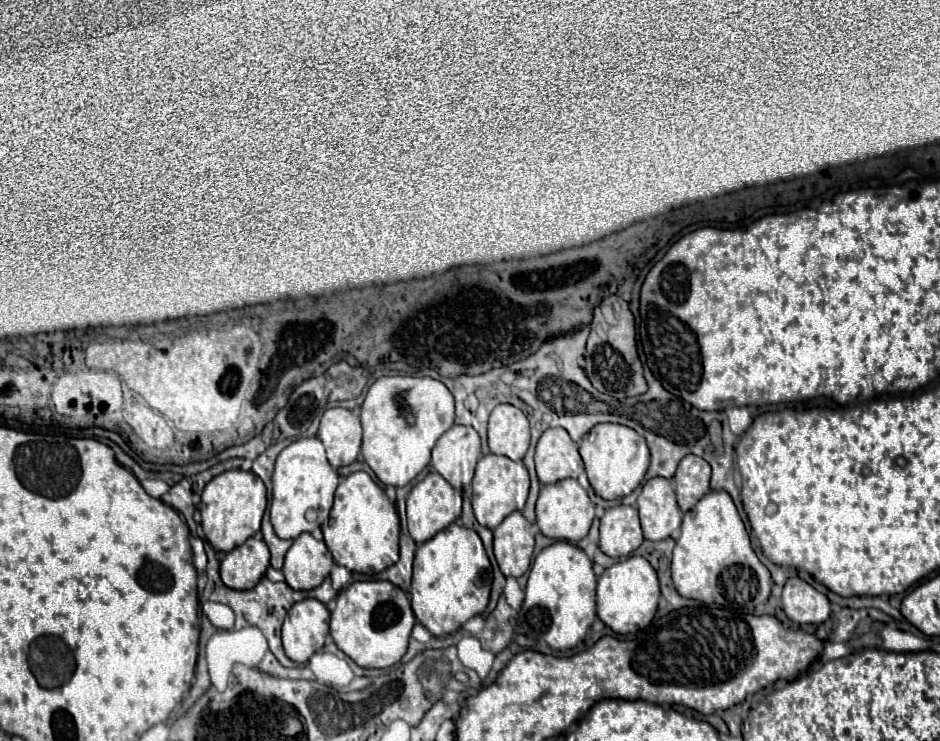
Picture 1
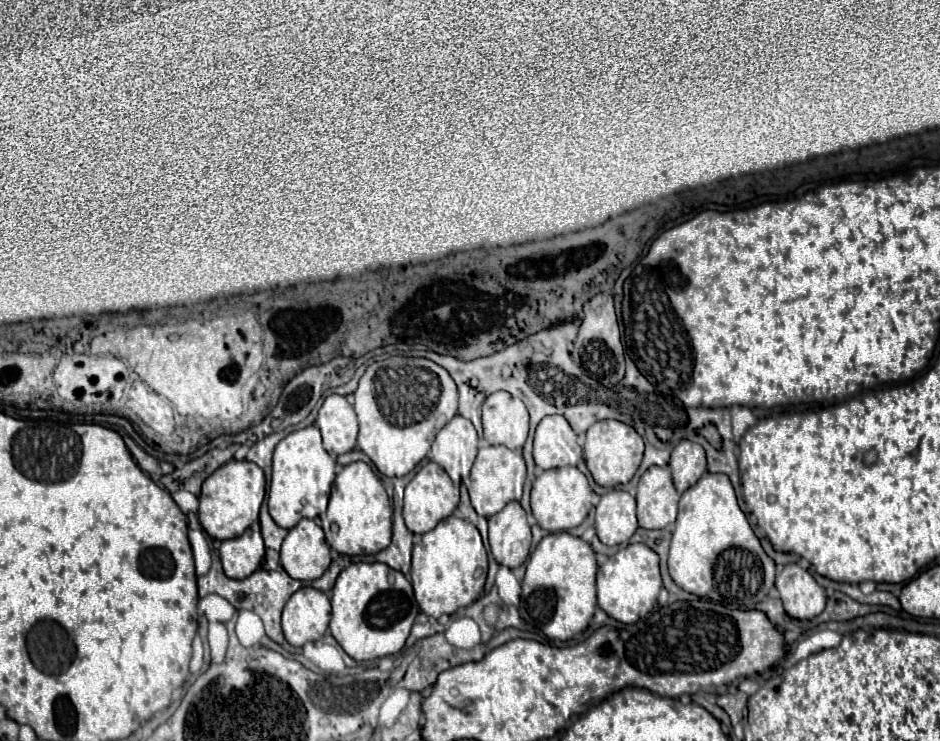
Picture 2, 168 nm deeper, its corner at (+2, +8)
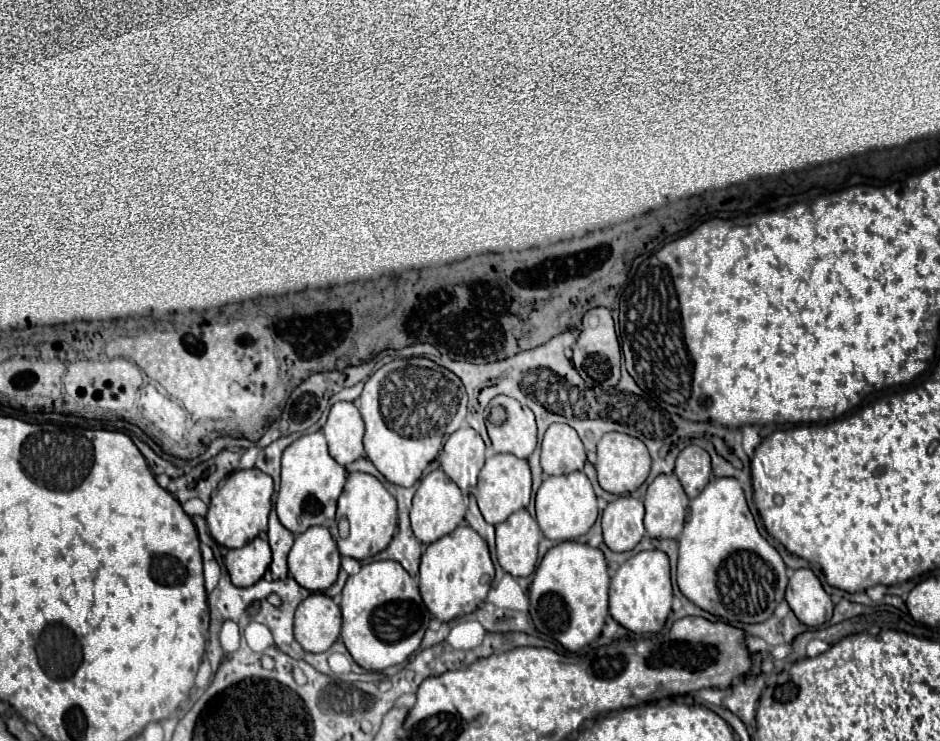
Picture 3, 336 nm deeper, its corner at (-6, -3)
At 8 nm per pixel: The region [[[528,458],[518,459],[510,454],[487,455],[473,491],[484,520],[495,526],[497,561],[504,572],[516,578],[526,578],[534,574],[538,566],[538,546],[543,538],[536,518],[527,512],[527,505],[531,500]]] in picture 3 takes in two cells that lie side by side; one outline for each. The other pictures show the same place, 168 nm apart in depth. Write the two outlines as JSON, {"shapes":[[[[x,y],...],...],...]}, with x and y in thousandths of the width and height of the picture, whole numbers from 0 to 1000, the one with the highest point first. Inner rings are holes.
{"shapes":[[[[543,613],[518,614],[503,667],[519,707],[527,710],[538,703],[545,692],[562,684],[565,675],[565,634],[562,618],[551,619]]],[[[561,686],[553,687],[527,709],[529,757],[545,779],[560,780],[572,764],[572,737],[577,717]]]]}

